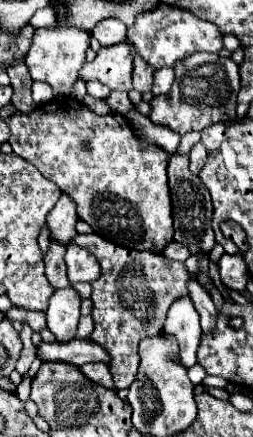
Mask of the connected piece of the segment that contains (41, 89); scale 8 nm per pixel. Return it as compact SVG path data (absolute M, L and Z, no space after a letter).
M33 83L33 101L37 105L43 105L43 103L49 103L53 99L53 89L47 85L47 83Z

